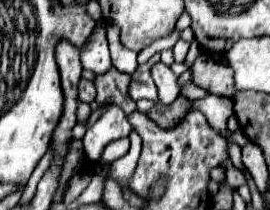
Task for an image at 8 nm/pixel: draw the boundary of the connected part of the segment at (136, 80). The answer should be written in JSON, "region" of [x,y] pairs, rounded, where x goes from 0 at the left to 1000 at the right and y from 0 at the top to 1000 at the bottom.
{"region":[[[552,281],[537,310],[515,310],[500,329],[500,348],[485,357],[485,395],[478,395],[478,443],[485,443],[485,471],[493,481],[515,481],[515,471],[559,471],[567,490],[581,490],[581,414],[559,376],[559,319],[574,310],[581,290]]]}

